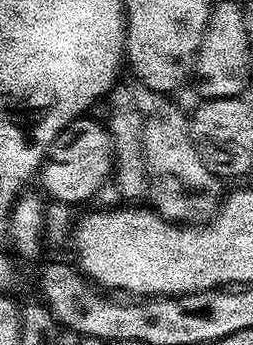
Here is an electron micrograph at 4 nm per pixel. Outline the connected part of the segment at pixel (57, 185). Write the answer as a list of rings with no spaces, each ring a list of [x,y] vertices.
[[[79,117],[70,122],[52,141],[50,151],[40,168],[41,190],[55,203],[75,205],[93,200],[97,189],[106,179],[111,178],[114,165],[114,147],[110,143],[110,133],[103,124],[87,117]]]

